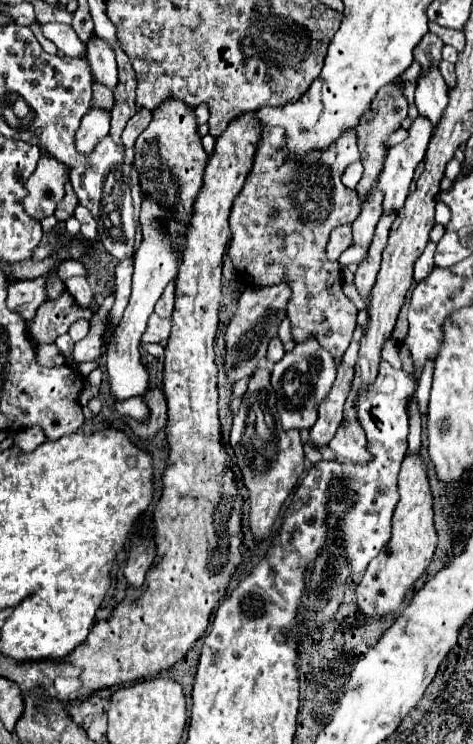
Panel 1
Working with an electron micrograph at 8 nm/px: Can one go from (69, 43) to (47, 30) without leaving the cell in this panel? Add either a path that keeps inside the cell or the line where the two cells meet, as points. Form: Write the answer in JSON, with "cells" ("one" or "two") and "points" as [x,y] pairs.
{"cells":"one","points":[[58,38]]}

